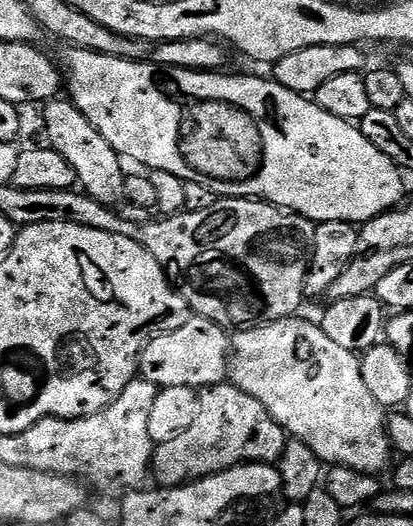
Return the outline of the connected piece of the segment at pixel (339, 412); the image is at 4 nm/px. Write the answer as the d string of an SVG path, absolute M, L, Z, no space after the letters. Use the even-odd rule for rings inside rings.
M290 317L238 330L231 339L229 379L234 387L255 397L255 401L259 401L292 438L311 448L322 464L381 473L385 466L390 466L389 458L395 455L389 442L386 408L381 407L367 390L360 358L331 341L316 322L308 323L301 318Z

